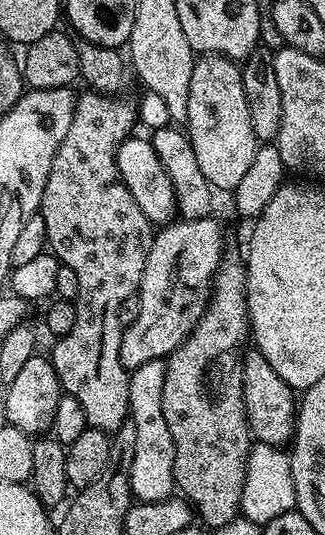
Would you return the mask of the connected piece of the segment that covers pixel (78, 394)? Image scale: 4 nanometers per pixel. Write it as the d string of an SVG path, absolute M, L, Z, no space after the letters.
M91 90L81 91L77 95L70 130L66 130L66 138L62 138L62 146L58 146L54 154L50 178L46 178L46 190L38 201L38 214L42 222L46 222L47 247L61 264L70 266L70 270L78 274L74 330L53 343L56 345L50 353L50 361L57 372L61 389L67 395L78 398L81 409L86 410L89 425L109 434L118 431L129 419L130 372L122 366L120 357L122 329L118 322L118 306L122 306L122 298L137 295L154 235L154 225L146 218L146 214L142 214L138 202L134 202L130 190L126 190L118 174L116 148L133 135L135 128L132 127L138 124L137 105L119 98L116 94L104 96Z

